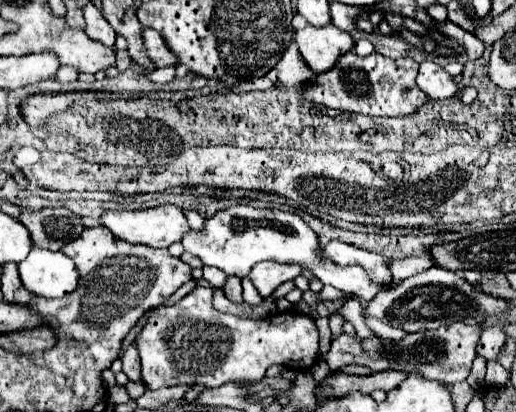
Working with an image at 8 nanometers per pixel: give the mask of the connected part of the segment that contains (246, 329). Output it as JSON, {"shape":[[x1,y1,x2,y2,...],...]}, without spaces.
{"shape":[[194,288,188,296,184,296,174,306,158,306,150,316,144,330,136,336,140,360,142,360,142,380,150,390,162,386,178,386,178,384,200,384,206,388,218,388,226,382,248,380,258,382,264,378,268,366,280,364,292,370,308,370,318,360,318,330,314,320,308,314,300,312,278,312,260,320,244,320,234,314,220,312,212,306,214,288]]}

